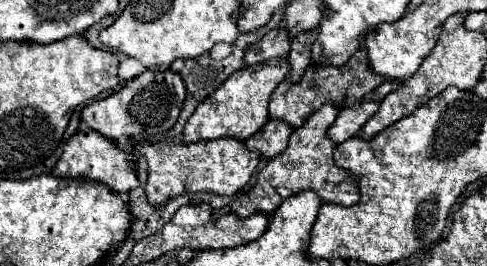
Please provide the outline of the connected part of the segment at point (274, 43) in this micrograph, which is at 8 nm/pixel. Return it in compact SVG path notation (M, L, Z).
M276 27L272 31L268 31L258 43L254 43L246 49L244 61L246 61L246 65L256 65L256 63L276 59L276 57L284 59L290 53L290 41L292 41L292 37L286 31L286 27Z

